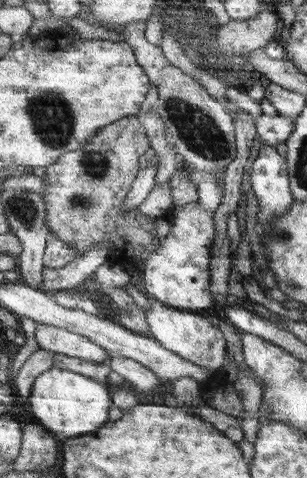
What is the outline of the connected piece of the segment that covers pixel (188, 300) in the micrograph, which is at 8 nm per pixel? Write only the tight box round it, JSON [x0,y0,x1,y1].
[144,172,226,313]

